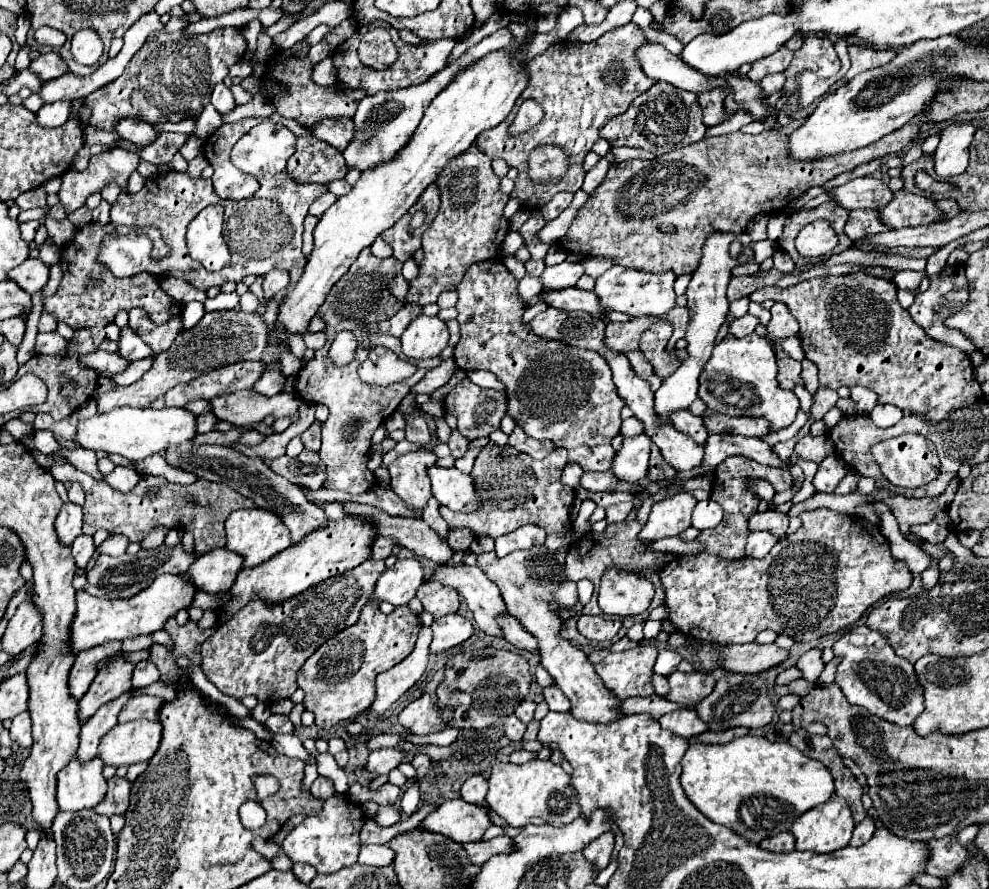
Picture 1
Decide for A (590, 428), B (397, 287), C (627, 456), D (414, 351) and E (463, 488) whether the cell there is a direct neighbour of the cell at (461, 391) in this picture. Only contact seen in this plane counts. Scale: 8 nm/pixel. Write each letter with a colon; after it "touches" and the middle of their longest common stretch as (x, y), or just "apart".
A: touches (506, 402)
B: apart
C: apart
D: apart
E: apart

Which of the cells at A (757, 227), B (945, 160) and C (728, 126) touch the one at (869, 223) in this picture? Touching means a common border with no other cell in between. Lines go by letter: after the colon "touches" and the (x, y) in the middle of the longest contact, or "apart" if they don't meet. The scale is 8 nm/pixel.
A: apart
B: apart
C: apart

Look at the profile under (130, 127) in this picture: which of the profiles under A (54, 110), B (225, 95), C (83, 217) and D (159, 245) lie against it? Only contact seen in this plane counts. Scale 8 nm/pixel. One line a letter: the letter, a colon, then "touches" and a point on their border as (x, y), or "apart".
A: apart
B: apart
C: apart
D: apart

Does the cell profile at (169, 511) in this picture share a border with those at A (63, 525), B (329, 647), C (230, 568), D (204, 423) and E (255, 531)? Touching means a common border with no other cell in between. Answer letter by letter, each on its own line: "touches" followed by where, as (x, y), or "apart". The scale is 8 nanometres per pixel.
A: touches (82, 520)
B: apart
C: touches (212, 550)
D: apart
E: touches (226, 519)

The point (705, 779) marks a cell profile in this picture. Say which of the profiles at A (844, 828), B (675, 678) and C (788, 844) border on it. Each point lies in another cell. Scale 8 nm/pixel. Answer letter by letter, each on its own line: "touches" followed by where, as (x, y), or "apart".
A: touches (808, 810)
B: apart
C: touches (773, 835)

